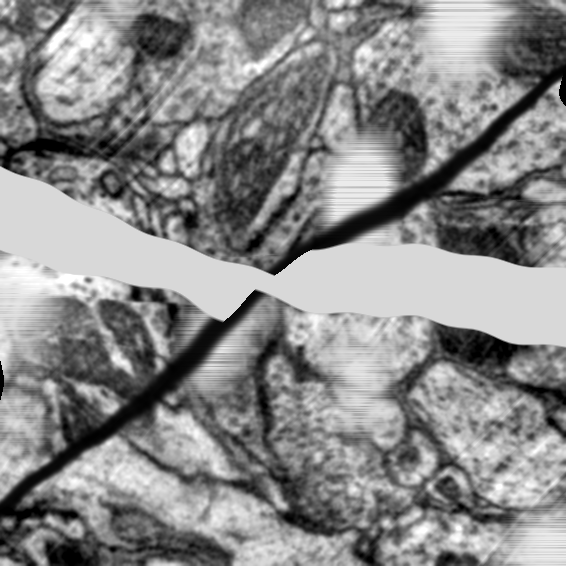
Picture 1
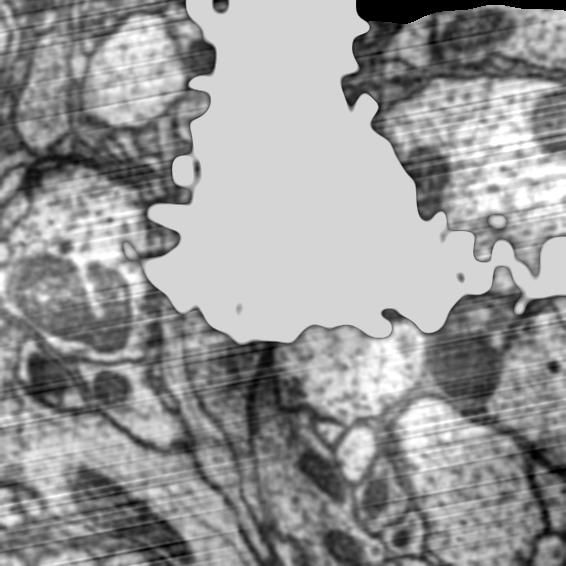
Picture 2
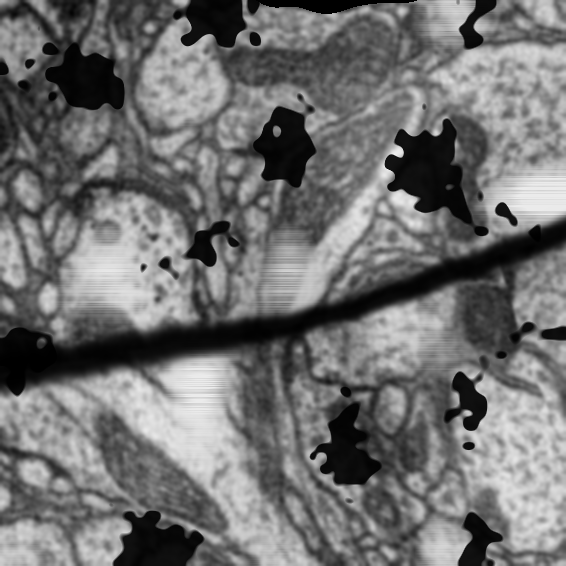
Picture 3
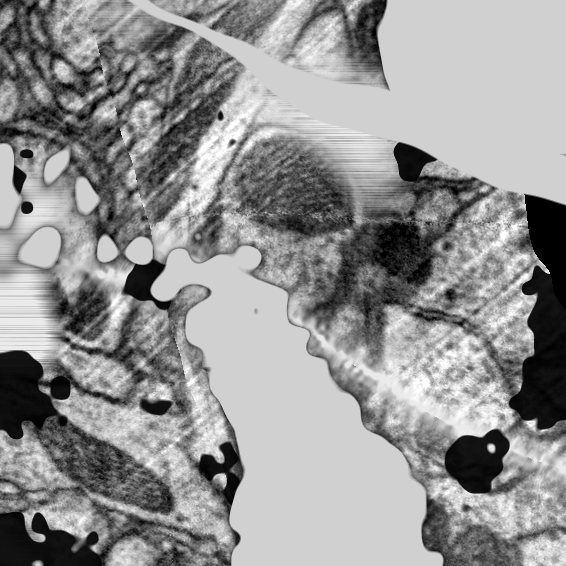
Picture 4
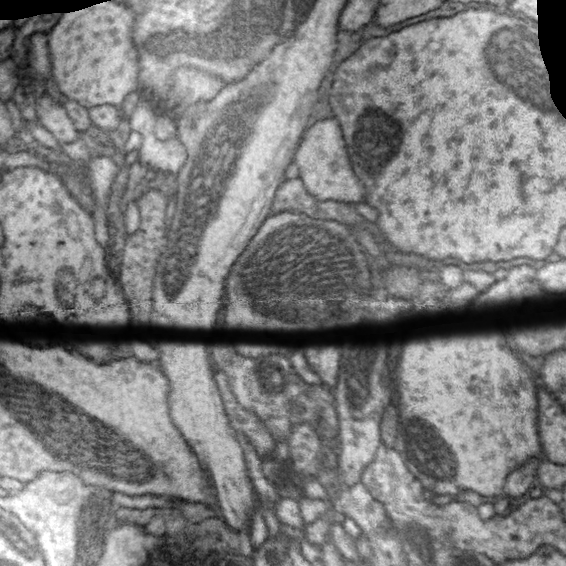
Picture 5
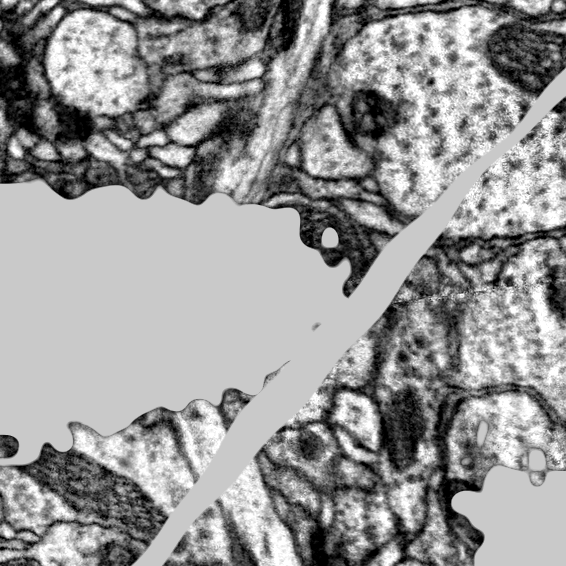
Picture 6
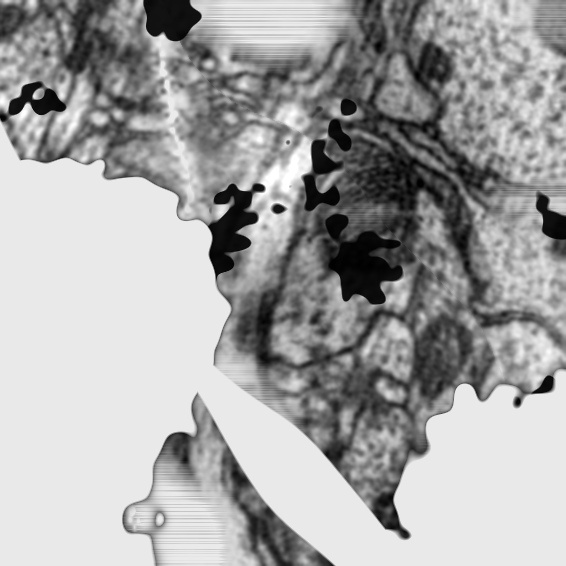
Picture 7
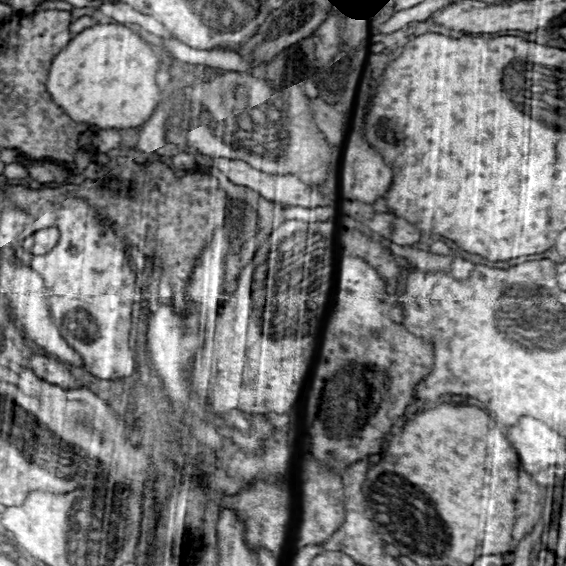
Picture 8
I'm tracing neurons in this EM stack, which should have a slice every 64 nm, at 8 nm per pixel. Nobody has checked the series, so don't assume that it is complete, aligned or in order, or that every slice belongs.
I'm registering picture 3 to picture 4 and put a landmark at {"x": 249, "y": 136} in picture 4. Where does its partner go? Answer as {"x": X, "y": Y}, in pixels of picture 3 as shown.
{"x": 354, "y": 258}

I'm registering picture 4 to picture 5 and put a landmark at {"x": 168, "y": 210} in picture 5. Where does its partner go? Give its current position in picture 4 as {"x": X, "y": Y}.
{"x": 160, "y": 117}

